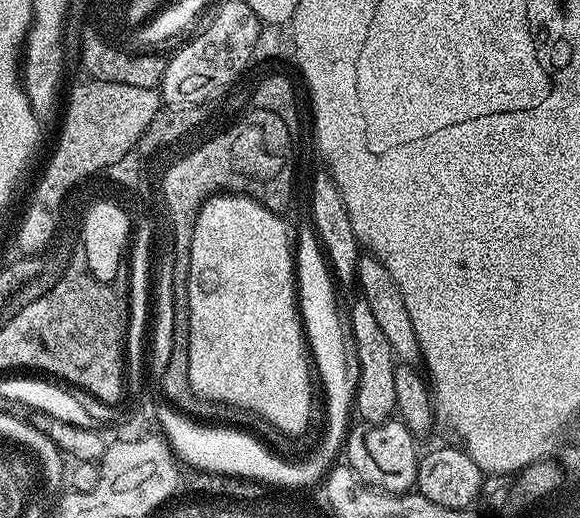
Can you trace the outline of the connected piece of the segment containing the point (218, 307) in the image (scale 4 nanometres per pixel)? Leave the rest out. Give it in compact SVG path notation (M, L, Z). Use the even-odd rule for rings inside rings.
M220 193L203 202L193 229L191 242L191 264L189 265L189 305L191 311L191 380L201 392L203 399L212 399L217 403L241 406L267 417L273 425L286 434L302 436L312 426L311 407L313 408L313 364L309 358L307 338L304 335L303 322L300 319L299 305L296 300L296 263L293 254L293 235L287 232L280 216L261 205L248 195Z

